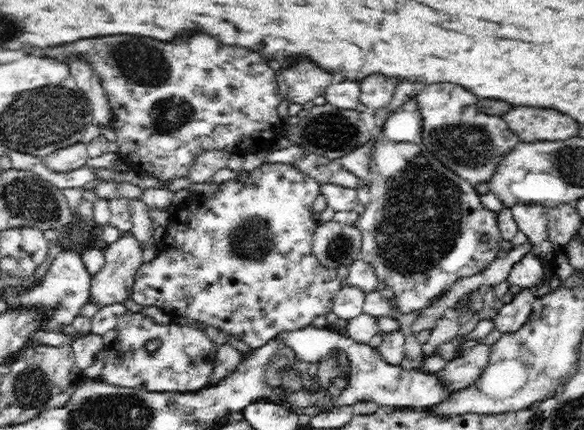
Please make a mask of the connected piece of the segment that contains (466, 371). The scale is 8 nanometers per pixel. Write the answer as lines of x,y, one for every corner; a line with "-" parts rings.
483,343
468,348
459,358
448,362
436,377
441,384
453,393
471,386
481,376
483,369
488,365
490,346

